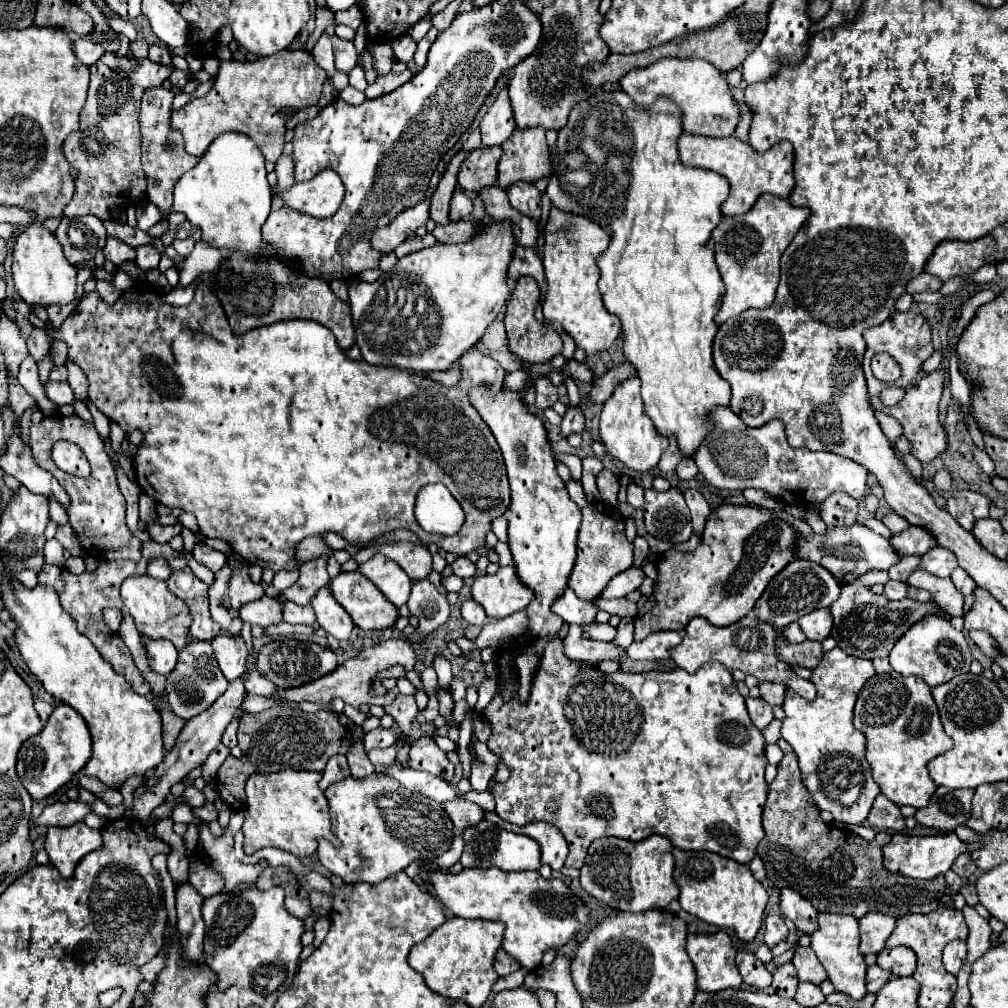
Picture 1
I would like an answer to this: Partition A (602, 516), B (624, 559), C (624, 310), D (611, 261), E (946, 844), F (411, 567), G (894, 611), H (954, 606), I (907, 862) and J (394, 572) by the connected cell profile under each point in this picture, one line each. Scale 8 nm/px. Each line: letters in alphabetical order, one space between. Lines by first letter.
A B
C D
E I
F
G
H
J

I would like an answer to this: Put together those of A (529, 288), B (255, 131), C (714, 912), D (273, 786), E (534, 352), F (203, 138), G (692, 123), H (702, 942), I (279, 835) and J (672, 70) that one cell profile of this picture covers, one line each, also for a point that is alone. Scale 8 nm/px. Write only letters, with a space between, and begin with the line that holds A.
A E
B F
C
D I
G J
H

